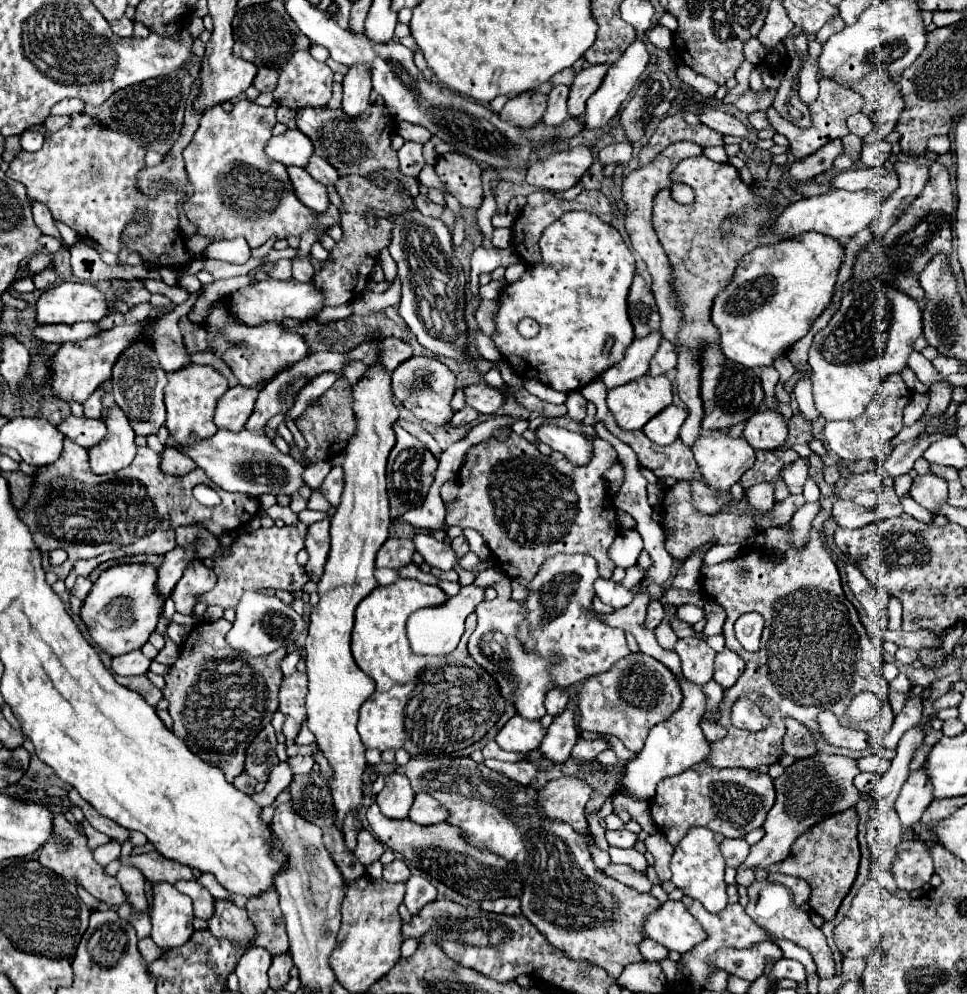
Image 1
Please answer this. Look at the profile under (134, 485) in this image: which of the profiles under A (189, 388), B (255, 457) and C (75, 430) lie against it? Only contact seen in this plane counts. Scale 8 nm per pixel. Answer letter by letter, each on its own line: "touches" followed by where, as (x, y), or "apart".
A: apart
B: touches (223, 488)
C: touches (76, 443)

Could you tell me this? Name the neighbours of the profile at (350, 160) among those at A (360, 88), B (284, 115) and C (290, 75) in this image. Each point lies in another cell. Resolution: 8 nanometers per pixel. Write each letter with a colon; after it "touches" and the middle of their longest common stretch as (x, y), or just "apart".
A: touches (350, 117)
B: touches (295, 119)
C: touches (311, 107)

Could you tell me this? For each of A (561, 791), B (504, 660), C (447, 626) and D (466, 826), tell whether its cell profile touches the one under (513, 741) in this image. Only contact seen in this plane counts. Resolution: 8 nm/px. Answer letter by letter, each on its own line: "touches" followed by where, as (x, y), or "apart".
A: apart
B: touches (526, 718)
C: apart
D: apart

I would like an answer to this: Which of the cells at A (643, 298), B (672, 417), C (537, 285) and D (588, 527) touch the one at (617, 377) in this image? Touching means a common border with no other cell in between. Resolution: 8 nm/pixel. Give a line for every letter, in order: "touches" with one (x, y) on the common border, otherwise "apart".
A: touches (647, 334)
B: apart
C: touches (621, 357)
D: apart

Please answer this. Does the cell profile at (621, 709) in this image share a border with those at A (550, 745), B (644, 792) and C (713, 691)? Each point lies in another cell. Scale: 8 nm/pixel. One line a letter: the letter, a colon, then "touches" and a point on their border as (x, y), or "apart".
A: touches (577, 719)
B: touches (668, 717)
C: apart

